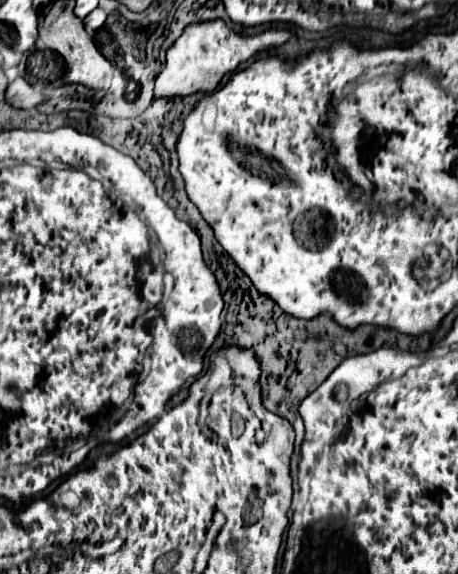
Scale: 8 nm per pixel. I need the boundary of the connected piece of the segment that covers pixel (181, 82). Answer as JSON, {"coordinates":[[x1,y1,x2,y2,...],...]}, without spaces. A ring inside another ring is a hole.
{"coordinates":[[221,19,189,25,183,31,183,35,167,51,167,63,165,63,163,71,157,75,155,99,185,97,185,95,193,95,199,91,211,93,213,89,217,89,217,85,221,83,221,79,227,73,233,73,241,63,249,61,257,53,283,45,285,41,289,41,291,35,293,35,291,31,271,29,271,31,253,35,253,37,243,37,243,35,237,35,235,31,231,31]]}

